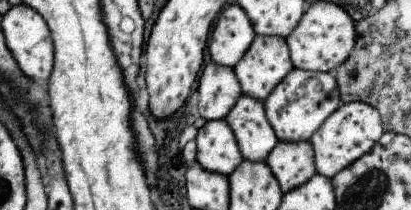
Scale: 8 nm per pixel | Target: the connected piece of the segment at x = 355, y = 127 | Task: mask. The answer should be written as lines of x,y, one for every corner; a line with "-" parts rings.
352,101
341,104
310,135
316,173
331,179
341,168
359,159
382,136
383,124
378,111
369,104

